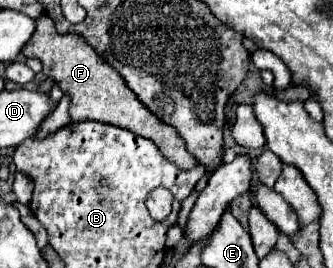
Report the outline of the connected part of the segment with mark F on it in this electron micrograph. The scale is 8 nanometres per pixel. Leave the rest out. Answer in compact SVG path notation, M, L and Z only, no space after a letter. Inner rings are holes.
M41 16L37 18L33 38L23 46L23 54L27 58L39 58L43 62L43 72L51 80L55 80L63 92L69 92L71 122L99 120L105 124L113 124L155 142L161 154L165 154L165 158L175 162L175 166L181 170L191 170L197 164L197 160L187 152L185 142L177 134L177 130L153 116L153 112L149 112L139 102L139 98L125 86L121 74L117 74L117 70L105 64L105 60L89 44L85 44L85 38L81 38L79 34L59 34L55 30L55 22L49 16Z

